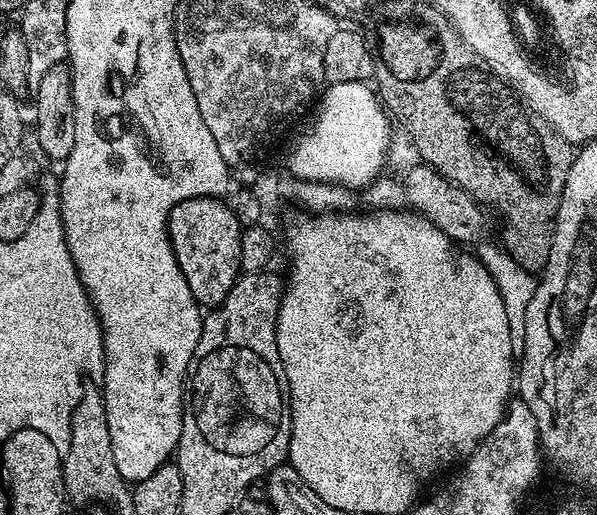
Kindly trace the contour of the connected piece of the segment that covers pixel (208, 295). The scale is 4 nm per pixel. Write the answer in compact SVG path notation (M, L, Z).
M191 197L168 213L168 238L174 247L178 267L182 267L190 291L194 291L194 299L202 307L222 304L242 272L240 218L237 211L222 202L220 197Z

